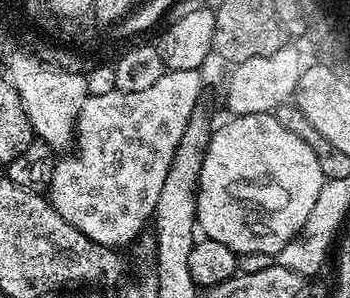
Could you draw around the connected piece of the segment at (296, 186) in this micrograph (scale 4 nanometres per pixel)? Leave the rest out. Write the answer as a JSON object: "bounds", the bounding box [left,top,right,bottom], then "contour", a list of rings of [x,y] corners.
{"bounds":[195,113,326,256],"contour":[[[273,113],[270,114],[241,114],[239,116],[229,117],[229,122],[221,130],[217,129],[208,141],[208,150],[204,154],[201,164],[200,183],[196,190],[196,218],[195,225],[201,230],[204,238],[218,241],[226,244],[227,248],[233,250],[237,256],[245,254],[254,254],[257,256],[274,256],[286,248],[294,239],[300,237],[300,231],[307,226],[310,220],[310,212],[314,212],[314,204],[318,200],[318,192],[322,192],[326,181],[322,170],[319,168],[318,156],[315,155],[314,148],[300,139],[293,131],[287,131],[275,118]]]}

